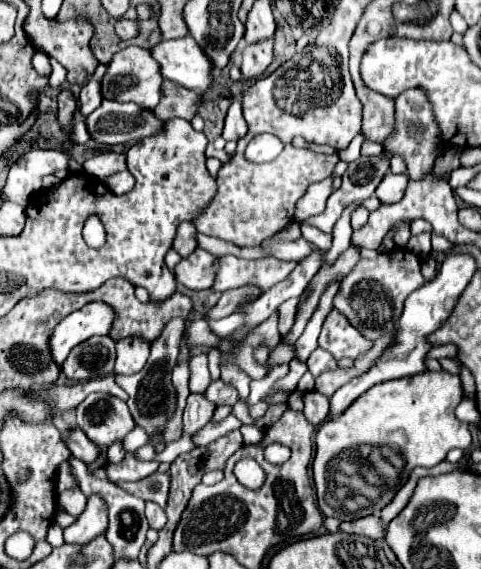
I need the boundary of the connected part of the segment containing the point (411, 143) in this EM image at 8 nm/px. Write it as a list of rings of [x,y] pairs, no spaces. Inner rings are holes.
[[[419,88],[405,90],[397,100],[395,100],[395,130],[389,140],[385,140],[383,148],[405,160],[407,164],[407,176],[411,180],[419,180],[425,172],[431,170],[435,162],[435,154],[439,152],[439,132],[435,118],[431,114],[431,104],[425,98],[425,92]]]

